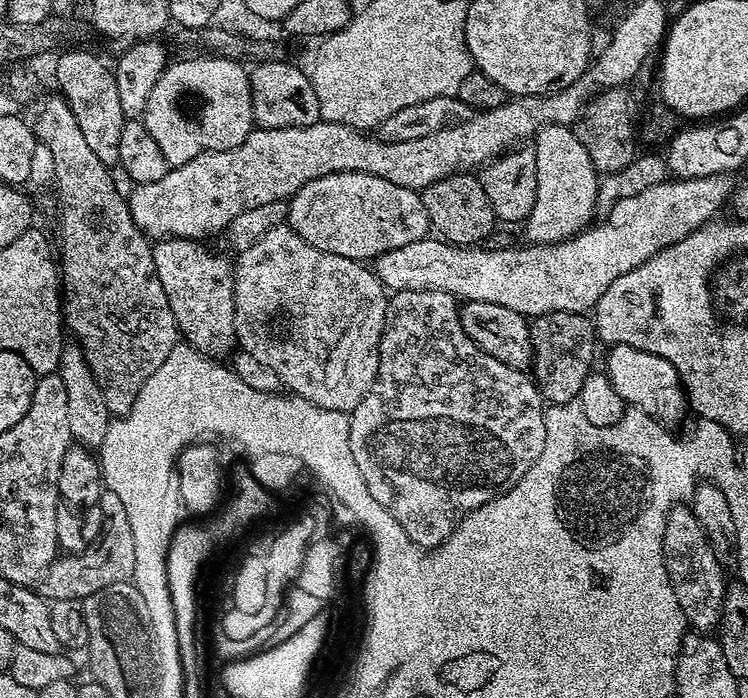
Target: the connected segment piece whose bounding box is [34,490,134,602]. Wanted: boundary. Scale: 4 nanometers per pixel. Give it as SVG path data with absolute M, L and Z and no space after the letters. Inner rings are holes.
M104 490L100 493L98 512L104 515L104 529L96 541L89 543L83 552L60 554L52 565L40 575L34 588L45 600L78 600L98 594L105 586L114 582L129 582L134 574L134 533L130 531L130 521L126 519L126 509L118 494Z

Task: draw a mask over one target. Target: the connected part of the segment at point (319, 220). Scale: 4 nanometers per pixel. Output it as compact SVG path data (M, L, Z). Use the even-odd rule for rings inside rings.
M331 172L322 178L314 178L299 188L287 201L287 205L288 227L294 229L306 242L310 242L310 246L318 246L318 250L342 254L342 258L361 262L375 261L383 252L406 246L409 242L418 242L430 232L428 215L419 191L406 186L394 186L394 182L386 182L386 178L365 172Z

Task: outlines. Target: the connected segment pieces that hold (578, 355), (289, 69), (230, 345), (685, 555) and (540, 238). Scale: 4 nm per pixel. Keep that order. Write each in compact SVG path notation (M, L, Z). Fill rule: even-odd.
M551 312L531 317L528 326L532 343L531 371L541 396L549 405L575 401L586 378L593 375L592 359L596 356L598 329L588 318L582 312Z
M264 60L251 69L250 98L252 119L261 128L305 128L320 120L318 94L314 94L311 75L284 60Z
M157 239L152 249L154 270L158 270L158 282L162 282L162 290L166 290L166 302L170 302L170 310L174 310L176 330L182 337L183 343L209 358L228 358L233 355L237 347L234 286L232 285L234 268L226 257L215 256L214 253L207 252L204 246L203 243L194 240Z
M675 506L668 511L664 536L664 565L672 583L674 598L678 598L678 606L685 621L691 627L693 624L697 633L711 633L719 625L720 615L724 612L725 565L714 554L714 546L709 542L706 530L691 507Z
M545 124L534 137L538 162L538 190L526 227L536 242L567 240L589 227L596 206L598 173L586 154L586 146L575 131L566 130L563 124Z

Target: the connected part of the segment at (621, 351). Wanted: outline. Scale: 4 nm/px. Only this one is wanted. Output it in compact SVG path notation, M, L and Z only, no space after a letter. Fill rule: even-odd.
M616 348L608 360L608 377L612 388L620 399L631 407L643 409L668 426L678 423L687 413L688 403L685 389L680 383L676 367L660 355L636 349Z

